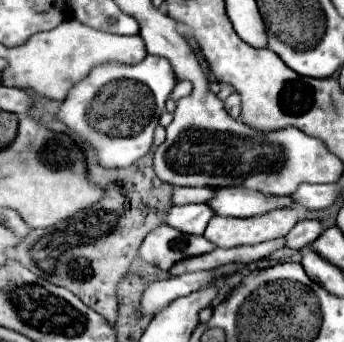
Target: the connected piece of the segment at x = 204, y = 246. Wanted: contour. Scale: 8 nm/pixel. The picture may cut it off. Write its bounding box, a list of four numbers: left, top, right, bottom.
[138,224,216,270]

